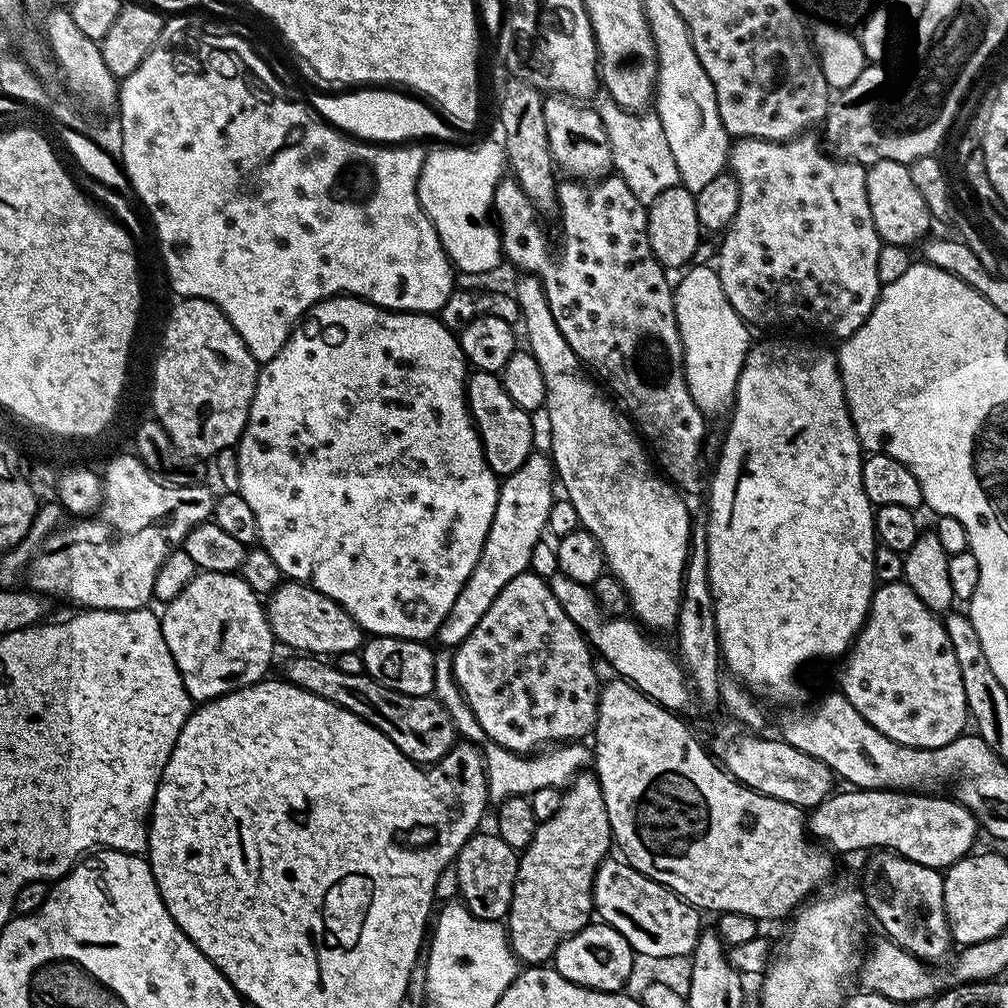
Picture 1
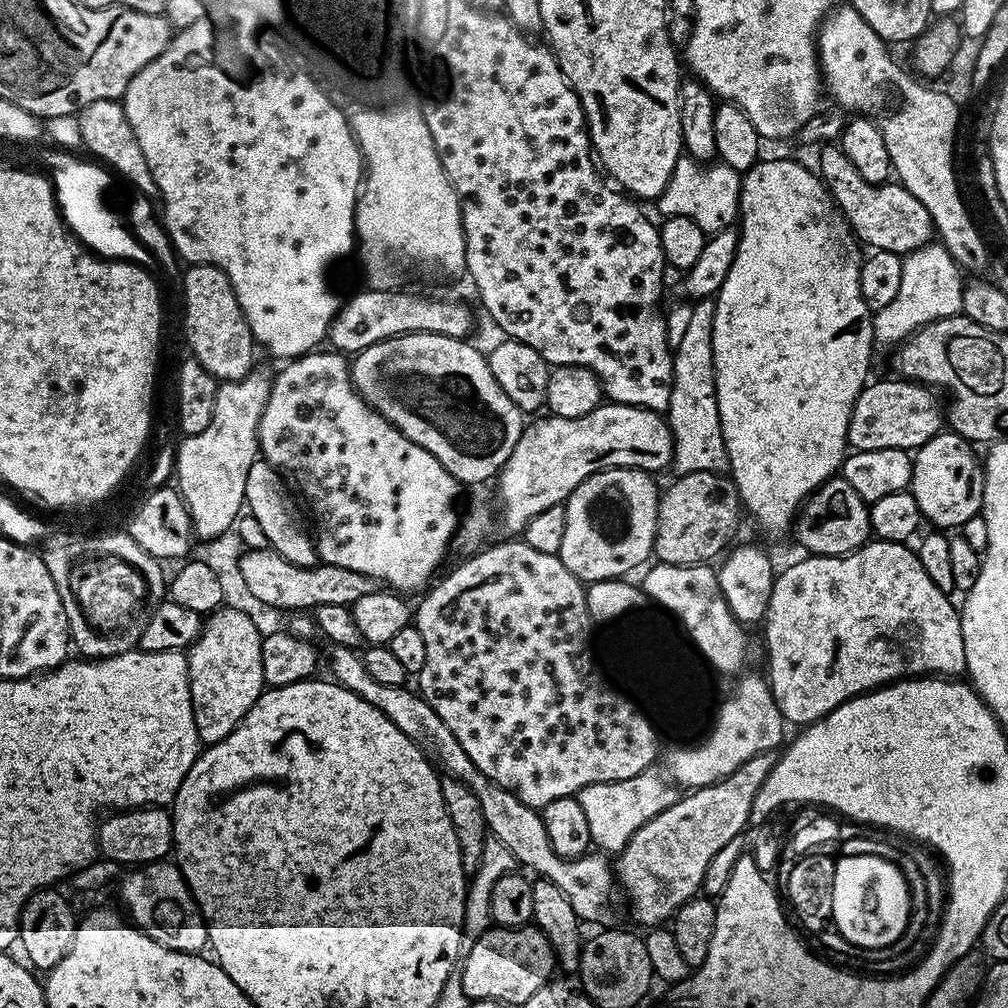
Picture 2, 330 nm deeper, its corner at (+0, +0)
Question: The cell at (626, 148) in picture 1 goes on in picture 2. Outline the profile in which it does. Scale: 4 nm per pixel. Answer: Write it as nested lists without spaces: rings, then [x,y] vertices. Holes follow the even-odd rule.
[[[682,154],[675,164],[674,174],[666,190],[657,197],[656,206],[663,217],[690,217],[698,222],[705,235],[712,235],[731,227],[739,217],[740,191],[743,188],[741,173],[719,162],[701,164],[687,154]]]

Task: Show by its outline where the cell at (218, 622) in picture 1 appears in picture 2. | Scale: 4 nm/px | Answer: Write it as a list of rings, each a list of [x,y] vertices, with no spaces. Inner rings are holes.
[[[228,607],[217,608],[203,621],[199,638],[186,652],[188,699],[194,710],[197,741],[204,746],[225,740],[266,688],[262,674],[262,632],[242,609]]]

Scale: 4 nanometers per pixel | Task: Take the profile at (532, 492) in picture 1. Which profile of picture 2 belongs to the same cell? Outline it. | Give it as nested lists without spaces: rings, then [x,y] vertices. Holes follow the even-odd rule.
[[[602,402],[577,420],[551,414],[545,417],[525,427],[494,480],[500,499],[498,528],[500,524],[509,537],[519,537],[532,518],[550,506],[564,504],[587,476],[604,468],[638,468],[657,474],[671,465],[673,441],[667,419],[649,408]]]

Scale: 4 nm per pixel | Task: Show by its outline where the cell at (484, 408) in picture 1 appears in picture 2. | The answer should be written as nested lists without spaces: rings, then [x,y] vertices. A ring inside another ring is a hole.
[[[407,332],[404,336],[383,340],[355,353],[350,360],[350,371],[356,393],[363,396],[377,414],[386,418],[386,422],[395,424],[400,433],[410,438],[410,442],[434,454],[448,473],[464,486],[491,481],[506,458],[510,458],[526,427],[525,413],[495,381],[487,355],[476,350],[467,339],[459,340],[433,332]]]

